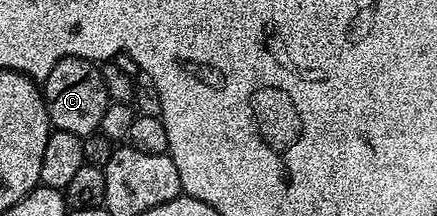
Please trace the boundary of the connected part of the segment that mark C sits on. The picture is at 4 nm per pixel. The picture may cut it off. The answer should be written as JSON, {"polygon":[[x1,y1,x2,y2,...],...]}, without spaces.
{"polygon":[[71,55,58,61,58,65,50,69,50,77,43,79,42,90,48,121,55,130,81,137,95,136,99,132,102,113,106,113,110,100,100,67,93,60]]}

